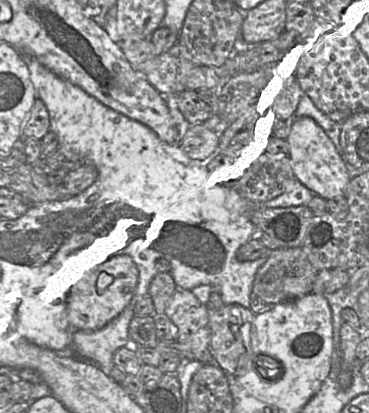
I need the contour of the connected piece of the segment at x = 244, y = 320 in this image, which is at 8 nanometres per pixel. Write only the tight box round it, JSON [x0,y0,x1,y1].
[207,304,255,374]

